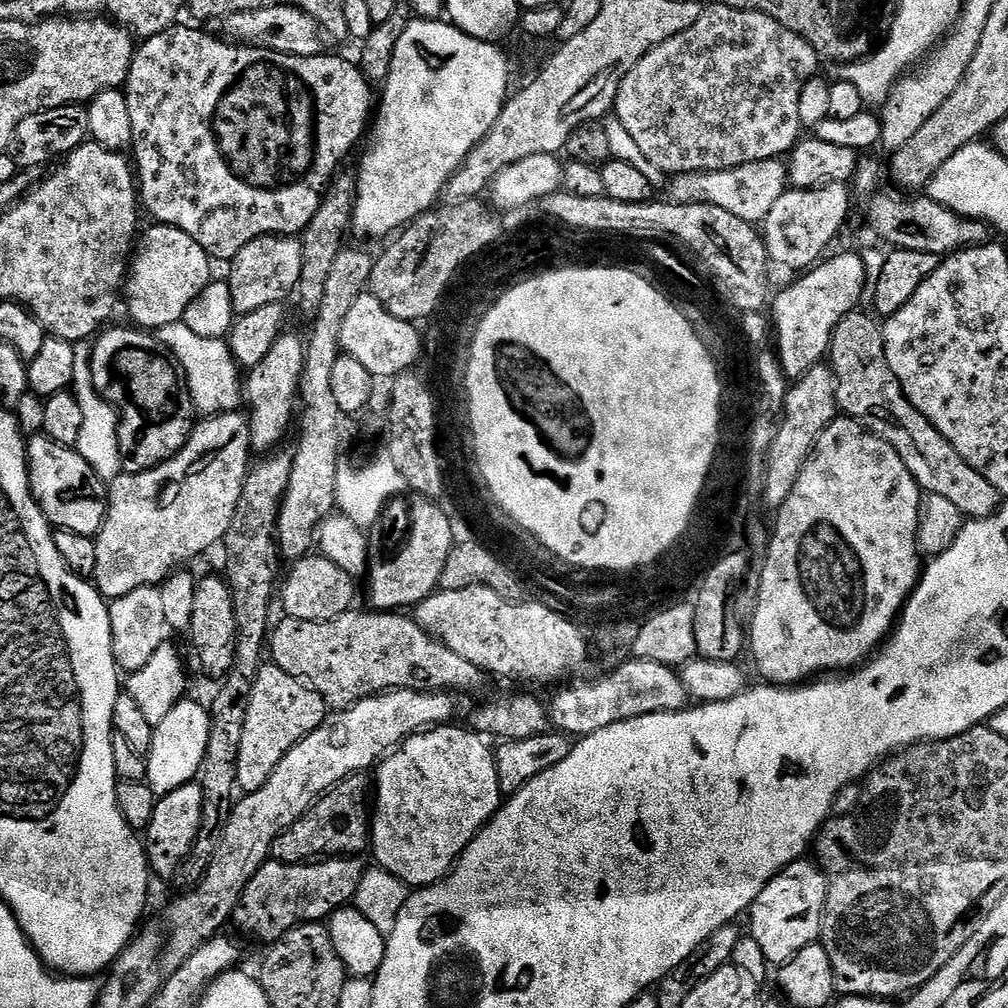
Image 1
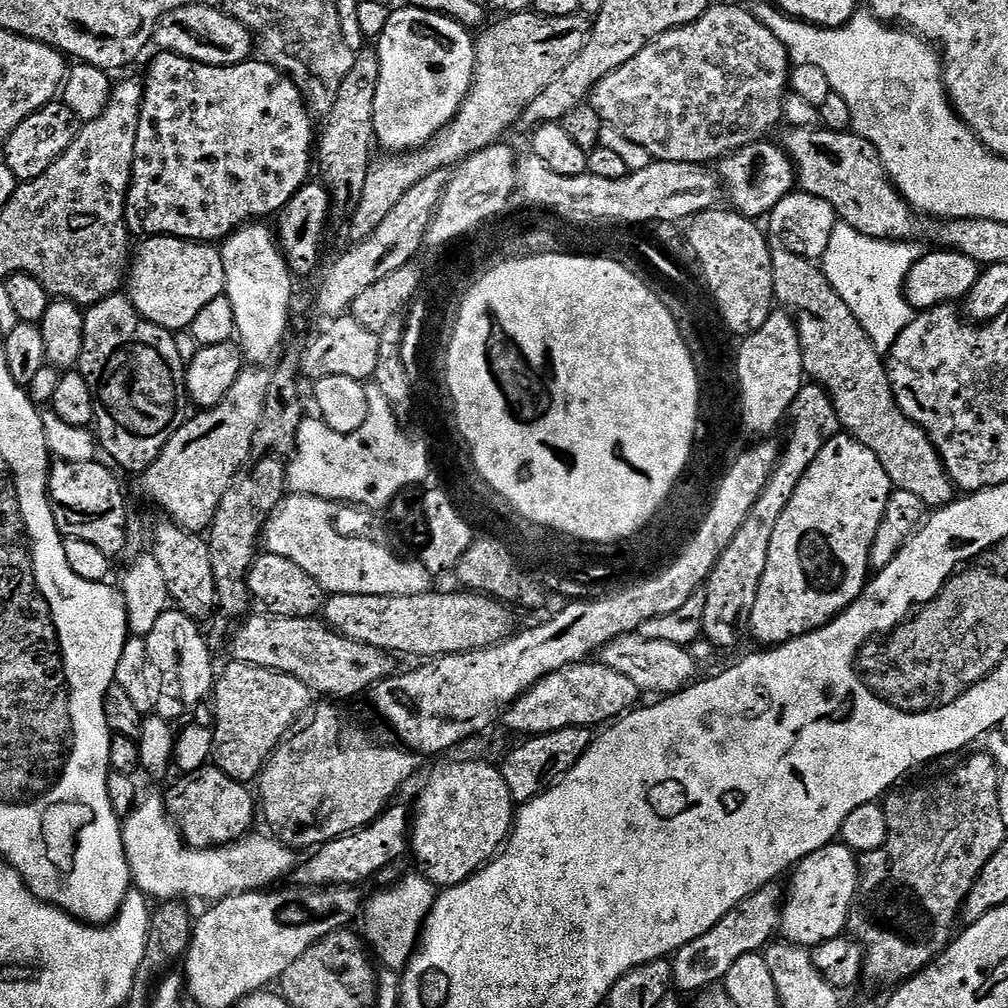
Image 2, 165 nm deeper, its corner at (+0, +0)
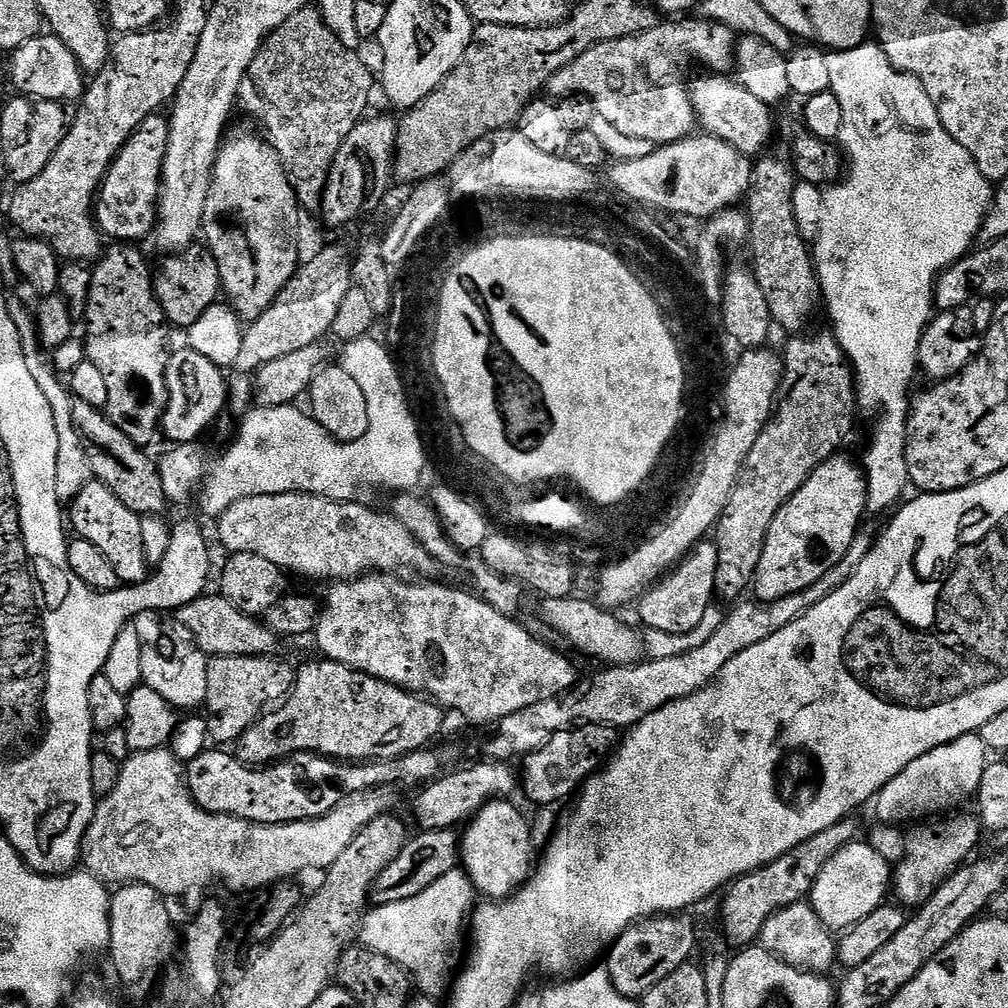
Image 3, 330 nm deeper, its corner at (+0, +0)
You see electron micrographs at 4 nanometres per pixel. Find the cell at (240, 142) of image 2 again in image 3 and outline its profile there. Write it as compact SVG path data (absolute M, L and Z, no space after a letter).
M160 114L148 116L140 129L129 138L124 148L108 167L108 173L94 197L94 219L101 237L112 242L140 242L153 235L158 215L160 171L168 145L168 120Z

